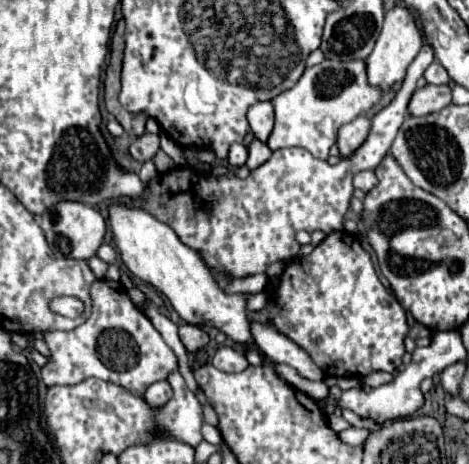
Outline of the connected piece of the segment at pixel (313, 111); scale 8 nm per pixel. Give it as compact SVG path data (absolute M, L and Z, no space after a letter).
M323 60L321 64L307 68L293 88L281 92L273 100L275 128L267 140L267 146L271 150L299 146L309 150L315 158L327 160L329 148L337 142L337 130L375 106L381 96L383 92L379 88L367 84L365 62Z

